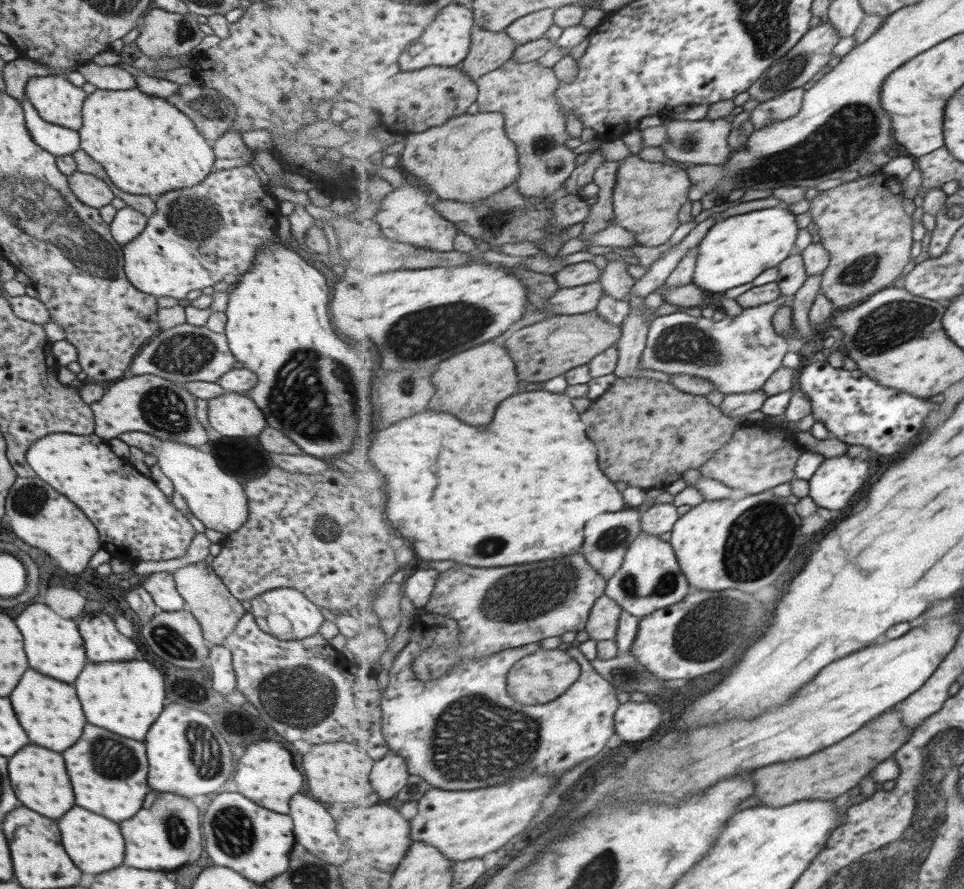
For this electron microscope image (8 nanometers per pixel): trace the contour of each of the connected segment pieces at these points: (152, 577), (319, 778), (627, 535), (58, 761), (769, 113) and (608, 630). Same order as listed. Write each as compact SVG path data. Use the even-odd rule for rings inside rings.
M151 573L142 578L140 585L149 593L155 606L158 606L161 611L185 609L184 600L175 588L171 573Z
M328 742L319 744L319 746L311 746L311 750L307 752L307 754L303 754L303 758L301 758L301 768L303 768L303 790L307 790L307 794L311 794L315 800L319 800L319 802L357 802L357 800L361 800L361 798L371 798L371 794L373 794L373 786L371 786L371 780L369 780L369 774L371 774L371 768L375 766L375 760L369 756L369 749L367 749L367 756L361 756L363 754L362 750L358 748L356 744L348 743L348 742ZM361 774L367 774L367 780L361 780Z
M623 509L613 514L601 514L599 518L587 524L587 542L585 542L586 560L589 561L607 580L623 564L629 546L637 540L642 531L642 514L633 509Z
M31 744L23 746L23 750L19 750L19 754L9 758L7 772L9 772L9 782L13 788L13 794L29 810L35 810L41 816L57 820L61 814L65 814L73 806L69 778L65 774L63 758L57 752L51 752L51 750L45 750L39 746L31 746Z
M805 87L794 88L767 102L758 103L750 119L755 128L765 128L775 121L784 121L800 113L806 97Z
M605 594L598 598L586 628L590 638L596 641L616 639L623 611L624 608L610 596Z

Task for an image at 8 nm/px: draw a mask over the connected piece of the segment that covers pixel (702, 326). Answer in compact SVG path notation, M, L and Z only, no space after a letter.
M782 294L773 302L743 308L737 316L725 316L721 326L719 322L679 311L661 315L651 322L640 366L669 375L685 374L710 380L725 396L757 392L782 368L783 358L791 350L789 339L775 330L773 318L782 306L793 306L793 300L793 296Z

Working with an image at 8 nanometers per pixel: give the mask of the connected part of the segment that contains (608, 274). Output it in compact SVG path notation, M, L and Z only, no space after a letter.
M607 260L606 267L602 271L600 281L604 292L619 300L625 300L629 296L633 285L638 281L629 274L629 263L623 260Z

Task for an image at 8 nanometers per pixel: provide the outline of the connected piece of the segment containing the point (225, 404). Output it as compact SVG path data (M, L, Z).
M226 392L206 402L207 421L221 437L258 437L265 428L261 410L245 395Z

